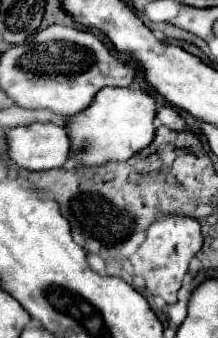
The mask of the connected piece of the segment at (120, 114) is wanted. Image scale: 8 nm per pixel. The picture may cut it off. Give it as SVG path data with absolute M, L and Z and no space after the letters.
M104 87L100 93L96 93L94 101L82 111L70 117L70 125L66 125L66 133L70 133L70 143L74 145L72 149L72 161L74 169L76 167L94 167L94 165L104 165L106 161L126 161L140 149L148 147L154 139L154 117L156 117L156 103L146 91L132 91L132 89L122 89L122 87Z

